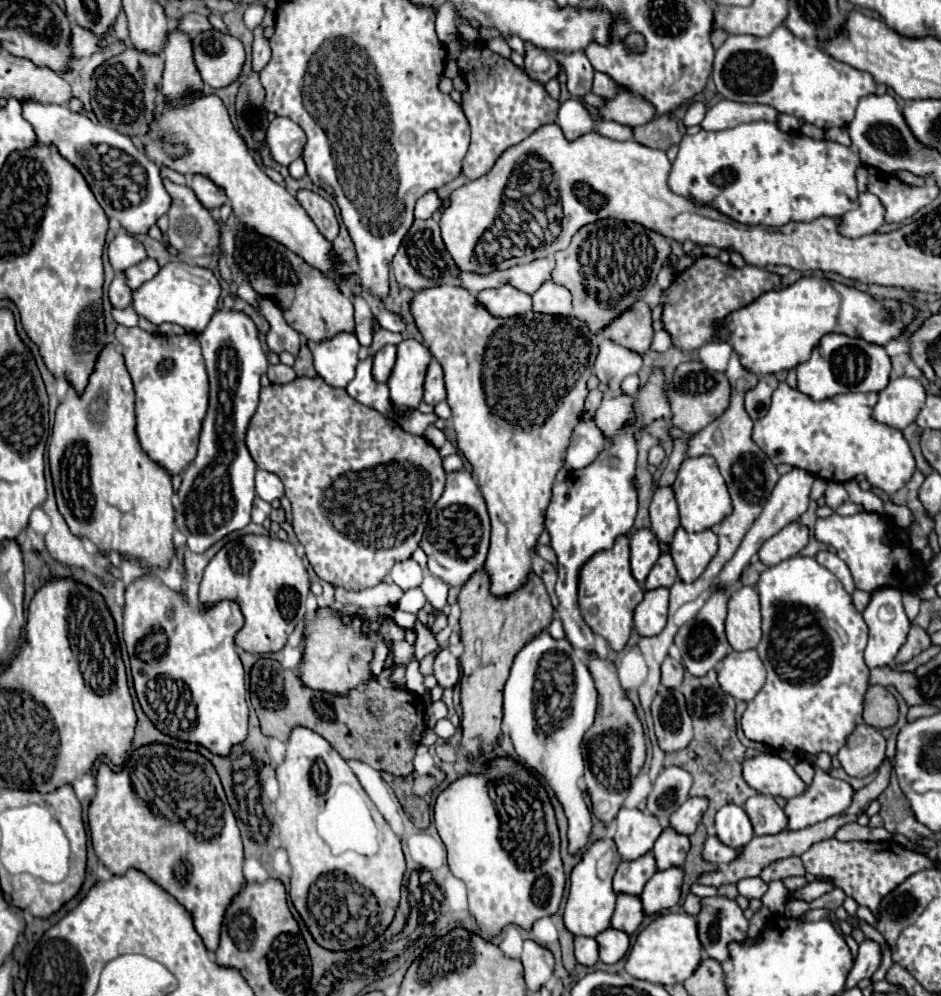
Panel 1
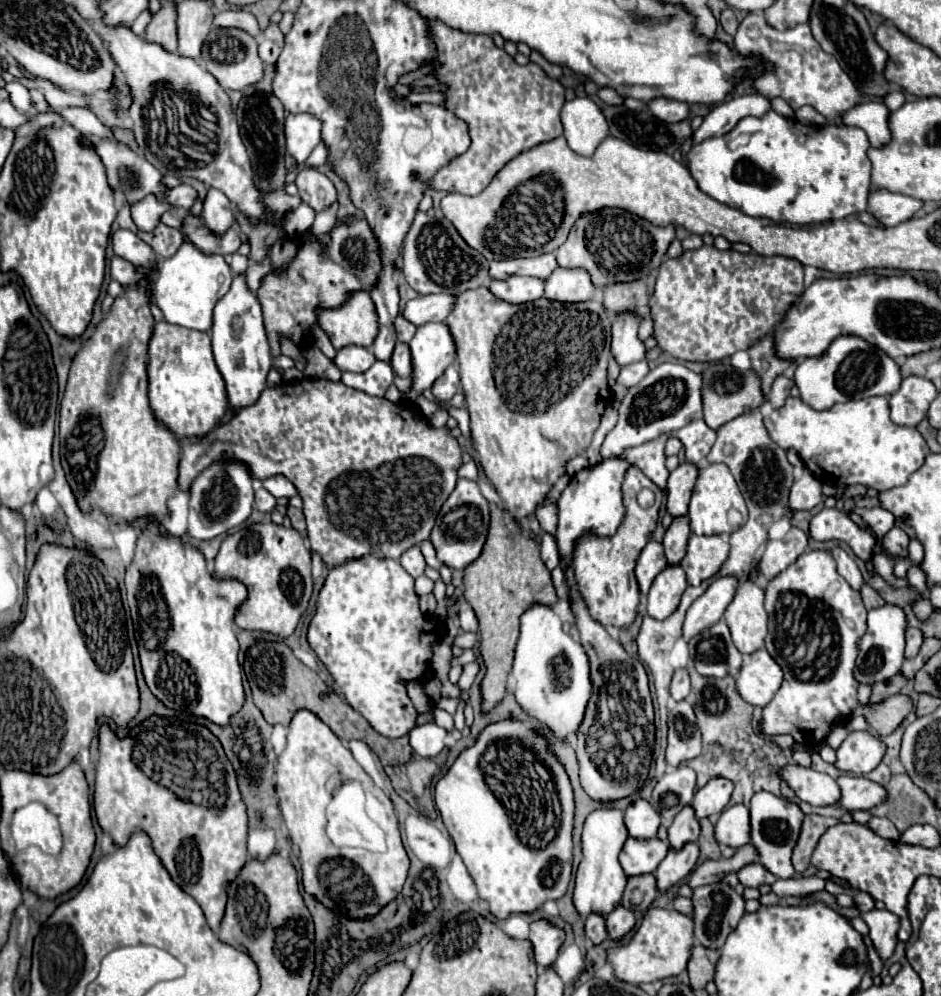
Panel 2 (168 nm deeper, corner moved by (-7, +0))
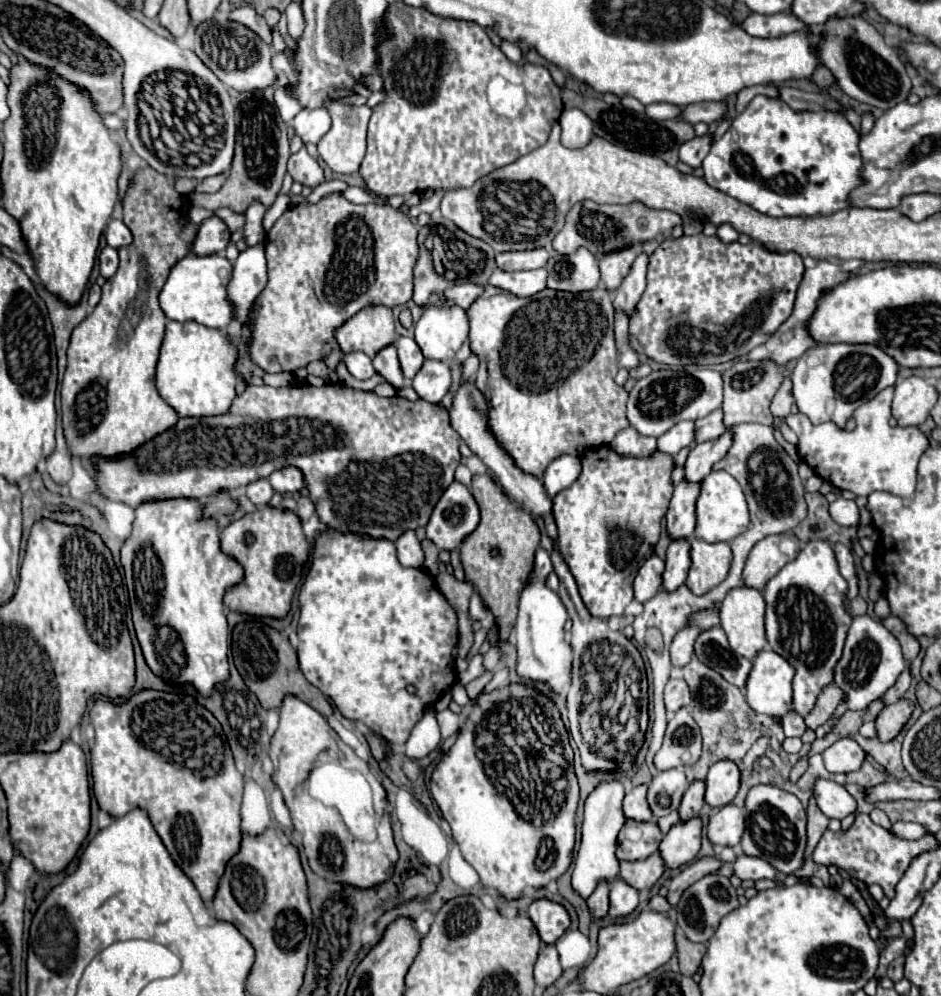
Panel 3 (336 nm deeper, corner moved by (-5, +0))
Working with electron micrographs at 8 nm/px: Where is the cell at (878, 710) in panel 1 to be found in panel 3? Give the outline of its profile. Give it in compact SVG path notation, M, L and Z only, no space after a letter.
M903 698L891 706L885 706L875 720L879 740L881 742L893 740L903 730L903 726L907 724L913 708L915 708L915 704L911 700L903 700Z

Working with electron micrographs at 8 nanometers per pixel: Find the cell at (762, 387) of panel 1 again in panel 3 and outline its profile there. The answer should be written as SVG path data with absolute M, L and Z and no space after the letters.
M785 378L781 388L777 390L773 404L771 404L771 412L775 418L787 418L791 414L791 406L793 406L793 394L791 394L791 380Z

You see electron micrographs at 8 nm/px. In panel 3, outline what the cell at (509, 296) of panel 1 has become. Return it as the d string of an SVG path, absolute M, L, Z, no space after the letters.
M495 268L489 284L491 286L499 286L515 296L533 296L537 292L541 292L547 284L547 270L545 268L537 268L537 270L521 270L521 272L505 272L501 268Z

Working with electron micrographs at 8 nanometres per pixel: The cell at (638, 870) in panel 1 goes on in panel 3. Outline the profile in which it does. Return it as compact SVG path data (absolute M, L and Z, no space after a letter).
M627 820L617 836L617 858L619 860L643 860L657 852L663 834L655 822L633 822Z

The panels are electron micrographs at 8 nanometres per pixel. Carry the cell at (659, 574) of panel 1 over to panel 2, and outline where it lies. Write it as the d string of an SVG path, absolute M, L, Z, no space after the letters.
M687 516L683 518L675 518L669 526L669 530L665 532L663 538L663 548L665 548L665 556L669 566L677 566L687 550L687 540L689 540L691 528L689 528L689 520Z

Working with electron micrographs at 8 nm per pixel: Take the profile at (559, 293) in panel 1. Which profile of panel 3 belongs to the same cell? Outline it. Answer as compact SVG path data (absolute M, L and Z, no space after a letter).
M583 246L567 256L553 254L545 268L549 272L547 286L553 290L585 292L597 288L601 282L597 258Z

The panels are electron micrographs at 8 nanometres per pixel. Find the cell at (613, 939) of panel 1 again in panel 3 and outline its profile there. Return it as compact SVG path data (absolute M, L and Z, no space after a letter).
M615 878L611 882L611 908L609 908L609 916L611 918L627 916L627 914L631 914L637 908L637 904L639 904L639 892L633 890L633 886L623 882L621 878Z

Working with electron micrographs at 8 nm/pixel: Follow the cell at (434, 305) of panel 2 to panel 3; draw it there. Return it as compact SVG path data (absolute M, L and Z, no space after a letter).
M465 282L465 284L457 284L451 286L443 292L447 304L459 304L461 308L469 308L481 294L485 292L485 286L477 286L473 282Z

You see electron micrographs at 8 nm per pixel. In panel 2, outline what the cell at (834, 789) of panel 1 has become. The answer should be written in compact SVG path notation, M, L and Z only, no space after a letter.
M839 776L837 784L841 788L841 798L835 806L847 810L847 812L857 812L857 810L871 810L879 802L885 800L887 792L883 786L867 780L867 778L857 778L857 776Z

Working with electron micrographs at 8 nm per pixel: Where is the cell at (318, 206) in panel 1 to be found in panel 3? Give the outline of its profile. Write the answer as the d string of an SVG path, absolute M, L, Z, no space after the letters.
M305 148L289 156L289 174L293 176L293 180L301 182L303 186L313 186L313 188L325 180L323 168L313 156L309 156Z

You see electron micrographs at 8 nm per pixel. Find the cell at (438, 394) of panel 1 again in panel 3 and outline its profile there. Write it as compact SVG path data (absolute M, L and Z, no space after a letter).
M429 362L421 366L421 370L413 378L413 388L425 402L441 402L451 386L451 370L447 362Z

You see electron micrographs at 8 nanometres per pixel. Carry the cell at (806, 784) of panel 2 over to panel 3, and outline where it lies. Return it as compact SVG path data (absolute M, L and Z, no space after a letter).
M817 780L813 788L813 796L821 808L821 812L829 818L843 820L849 814L857 812L855 798L841 786L831 780Z

